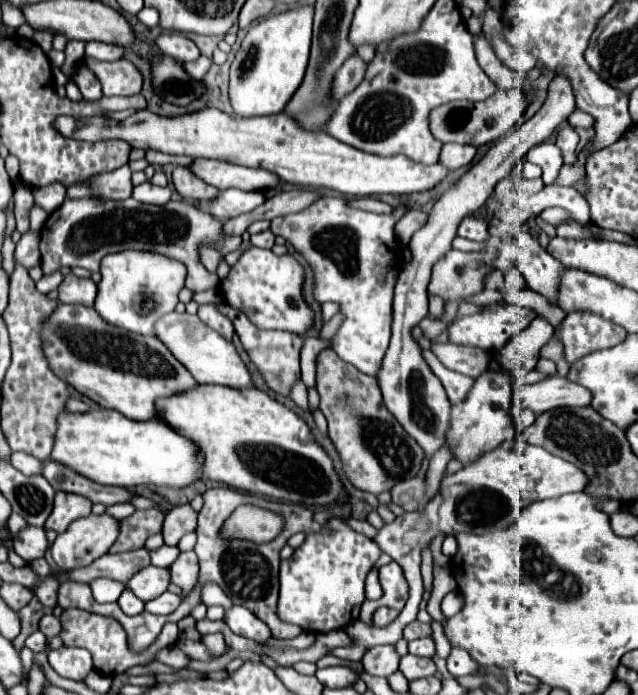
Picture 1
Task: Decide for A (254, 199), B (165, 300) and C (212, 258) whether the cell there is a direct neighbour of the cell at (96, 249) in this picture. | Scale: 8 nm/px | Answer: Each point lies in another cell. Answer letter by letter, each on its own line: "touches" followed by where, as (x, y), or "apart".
A: touches (211, 214)
B: touches (153, 253)
C: touches (202, 261)

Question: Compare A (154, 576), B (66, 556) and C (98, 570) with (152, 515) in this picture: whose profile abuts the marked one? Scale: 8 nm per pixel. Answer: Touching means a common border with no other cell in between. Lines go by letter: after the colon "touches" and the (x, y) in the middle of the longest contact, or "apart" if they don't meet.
A: apart
B: touches (117, 538)
C: touches (126, 551)

